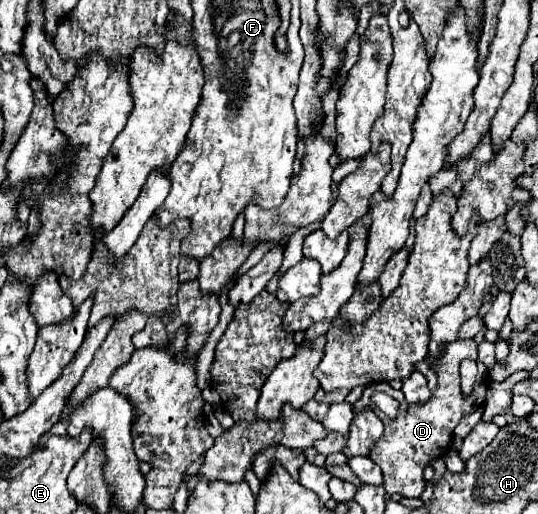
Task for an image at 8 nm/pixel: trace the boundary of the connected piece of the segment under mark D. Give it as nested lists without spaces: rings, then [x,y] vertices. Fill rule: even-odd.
[[[458,340],[458,342],[450,344],[446,348],[446,354],[442,354],[442,364],[434,364],[434,360],[428,360],[428,358],[426,358],[426,362],[432,368],[438,366],[436,368],[438,390],[432,394],[430,402],[412,406],[412,404],[406,404],[400,390],[394,390],[388,384],[370,384],[364,388],[362,398],[352,404],[352,408],[356,412],[360,412],[364,408],[372,408],[372,400],[370,400],[372,392],[386,392],[392,398],[400,400],[398,420],[390,420],[386,416],[382,418],[386,432],[384,432],[382,442],[378,442],[378,448],[374,448],[374,452],[370,452],[370,458],[384,472],[386,492],[388,494],[402,494],[404,498],[420,498],[422,496],[422,492],[426,488],[426,480],[424,480],[426,464],[434,460],[434,454],[436,454],[436,458],[440,458],[440,456],[444,456],[444,452],[448,452],[448,446],[452,442],[452,432],[458,426],[460,418],[474,412],[476,408],[480,408],[484,402],[484,396],[486,396],[486,390],[488,390],[488,370],[478,360],[478,348],[476,348],[476,342],[472,342],[472,340]],[[464,358],[474,358],[478,362],[478,368],[480,368],[474,390],[468,396],[464,396],[460,390],[460,362]]]

